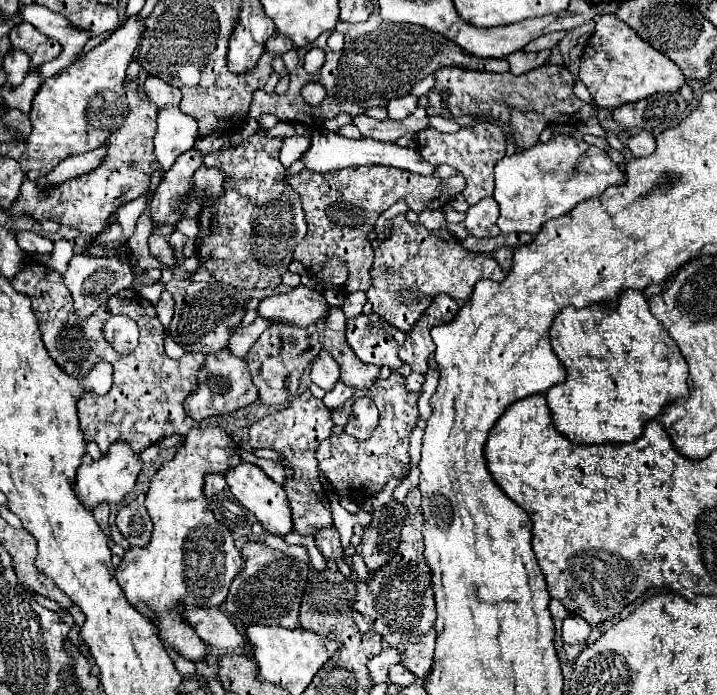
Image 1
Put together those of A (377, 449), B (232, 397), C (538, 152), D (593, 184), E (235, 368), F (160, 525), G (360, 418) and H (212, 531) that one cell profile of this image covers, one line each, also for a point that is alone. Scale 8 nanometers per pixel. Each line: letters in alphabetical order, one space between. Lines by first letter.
A
B E
C D
F H
G

